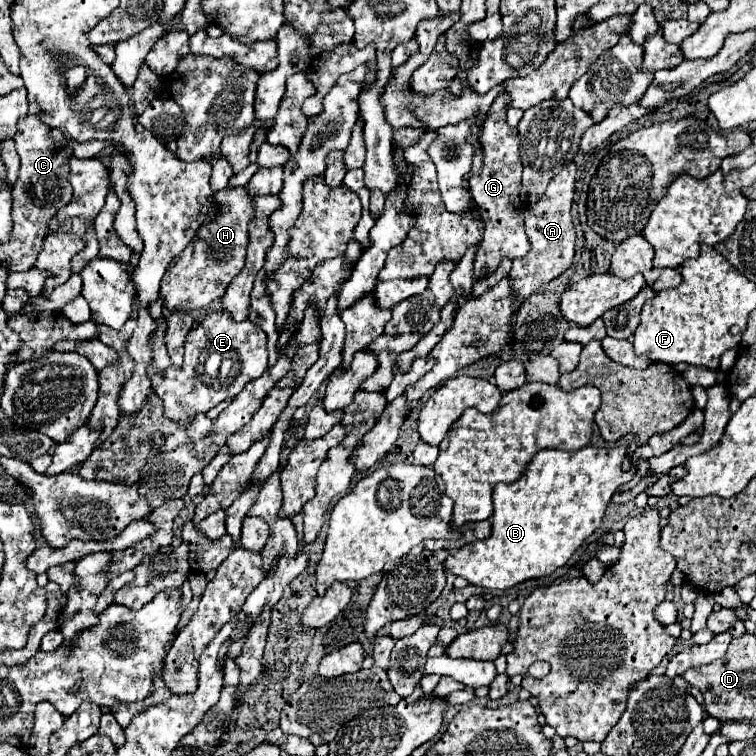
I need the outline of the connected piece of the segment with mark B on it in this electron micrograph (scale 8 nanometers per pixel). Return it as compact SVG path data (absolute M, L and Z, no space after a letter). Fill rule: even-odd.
M585 446L577 452L563 450L541 450L533 456L525 474L511 484L497 484L493 492L493 534L487 540L477 540L463 546L459 552L447 556L445 568L455 576L465 578L469 584L483 586L489 590L507 590L519 582L541 578L553 574L557 568L565 566L575 550L599 528L609 498L615 490L633 478L633 470L623 470L627 456L627 446L617 446L613 450L603 450L595 446Z

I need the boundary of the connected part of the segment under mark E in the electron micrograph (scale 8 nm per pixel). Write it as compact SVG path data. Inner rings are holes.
M213 312L185 338L185 362L181 368L169 366L157 372L153 380L155 394L163 400L165 416L189 426L197 414L207 414L227 396L237 396L247 382L267 370L267 336L261 328L245 322L233 322L229 314Z

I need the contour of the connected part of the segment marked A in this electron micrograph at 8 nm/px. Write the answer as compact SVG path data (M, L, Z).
M569 162L547 186L543 198L539 198L531 208L525 210L525 232L531 242L531 250L525 258L517 258L511 268L513 286L517 286L517 302L525 302L539 286L563 274L575 256L575 232L571 220L573 204L573 186L575 186L575 164Z

